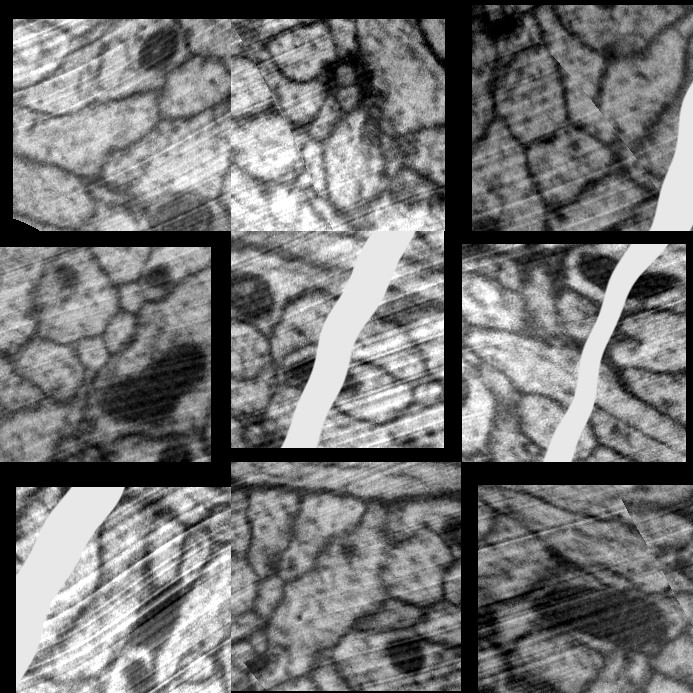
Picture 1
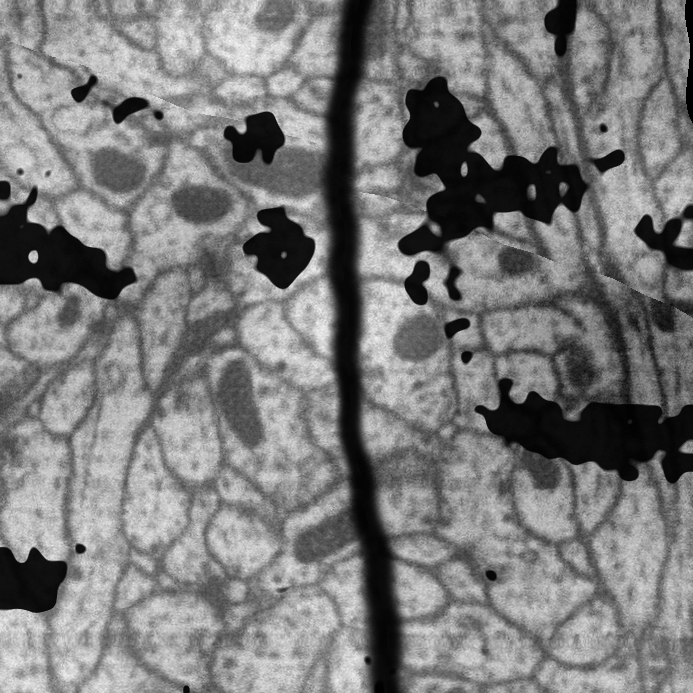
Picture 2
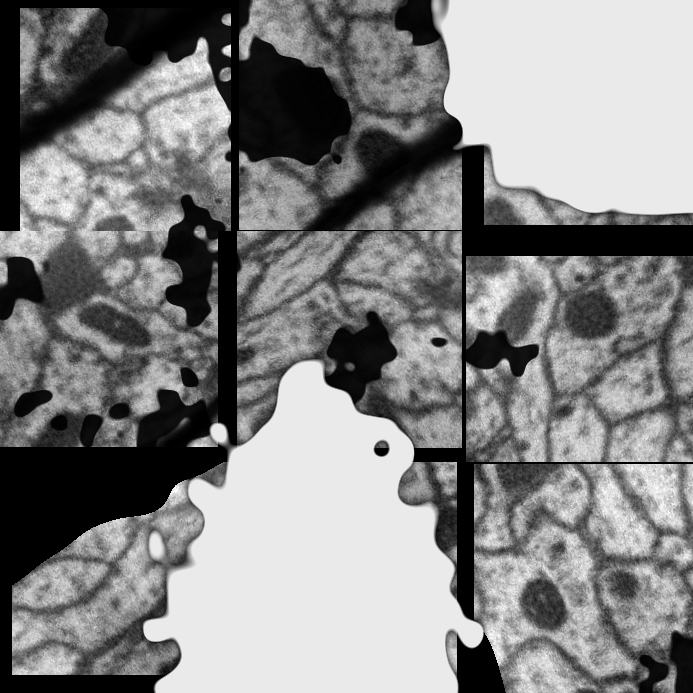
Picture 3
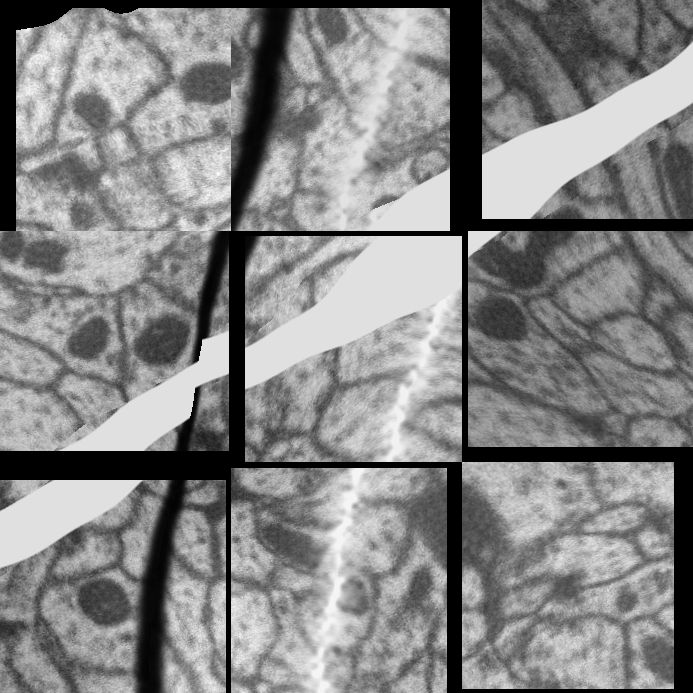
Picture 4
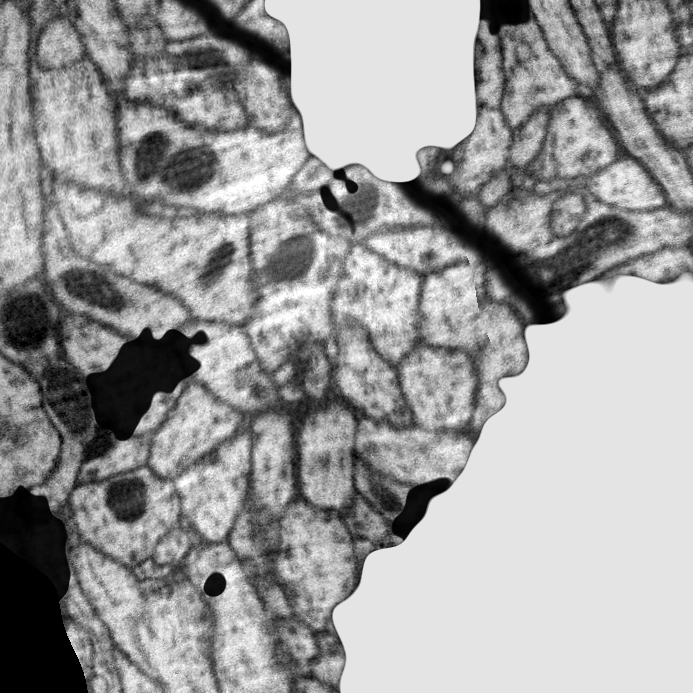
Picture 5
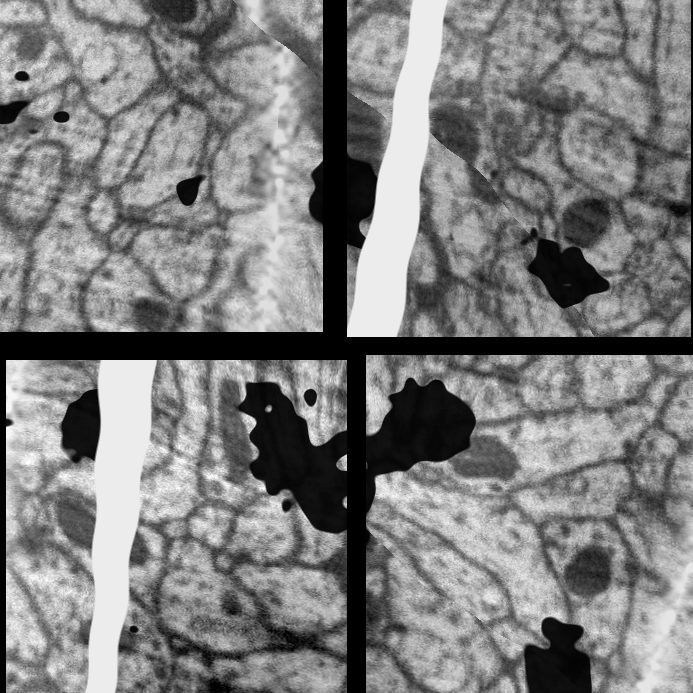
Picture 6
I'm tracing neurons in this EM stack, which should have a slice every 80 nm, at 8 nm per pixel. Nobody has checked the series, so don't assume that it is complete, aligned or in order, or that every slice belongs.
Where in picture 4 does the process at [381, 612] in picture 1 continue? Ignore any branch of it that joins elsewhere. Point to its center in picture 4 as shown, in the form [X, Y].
[566, 330]

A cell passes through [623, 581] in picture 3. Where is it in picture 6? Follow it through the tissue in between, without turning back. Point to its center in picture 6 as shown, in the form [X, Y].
[615, 366]

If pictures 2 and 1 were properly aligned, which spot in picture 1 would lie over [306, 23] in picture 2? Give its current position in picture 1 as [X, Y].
[86, 254]

